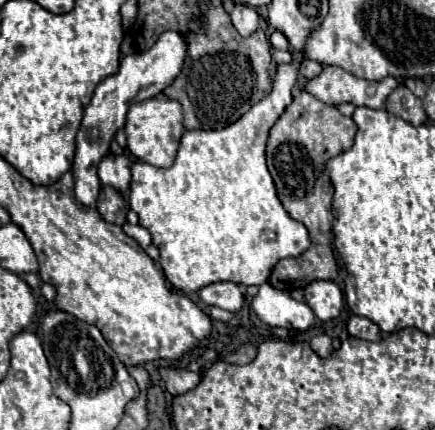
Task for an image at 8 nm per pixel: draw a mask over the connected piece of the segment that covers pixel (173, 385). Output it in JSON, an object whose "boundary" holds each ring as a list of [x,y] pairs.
{"boundary":[[[162,367],[162,369],[160,369],[160,375],[164,377],[166,391],[168,391],[170,395],[186,393],[186,391],[190,391],[192,387],[196,387],[198,381],[200,381],[200,375],[198,375],[198,373],[192,373],[192,371],[186,371],[186,377],[184,377],[184,369],[180,369],[180,375],[178,375],[178,371]]]}

